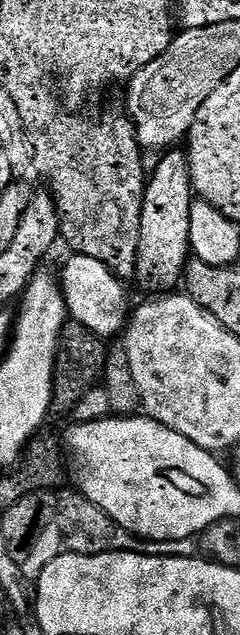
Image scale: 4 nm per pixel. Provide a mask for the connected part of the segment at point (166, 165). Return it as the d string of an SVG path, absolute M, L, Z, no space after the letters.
M183 148L168 149L163 156L156 164L155 171L150 171L147 186L143 190L141 236L133 275L134 281L139 281L145 289L159 290L155 292L171 292L178 287L175 286L178 282L180 285L191 254L191 165L187 159L187 151Z

